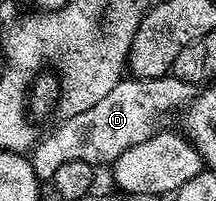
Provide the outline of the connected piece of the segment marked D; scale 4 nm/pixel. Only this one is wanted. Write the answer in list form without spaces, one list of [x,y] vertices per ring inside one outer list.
[[[172,74],[159,78],[125,78],[117,82],[94,107],[68,115],[51,134],[34,145],[29,159],[38,181],[52,181],[60,165],[81,160],[94,166],[111,164],[123,151],[149,139],[158,129],[159,118],[169,110],[182,109],[193,101],[195,88]]]

